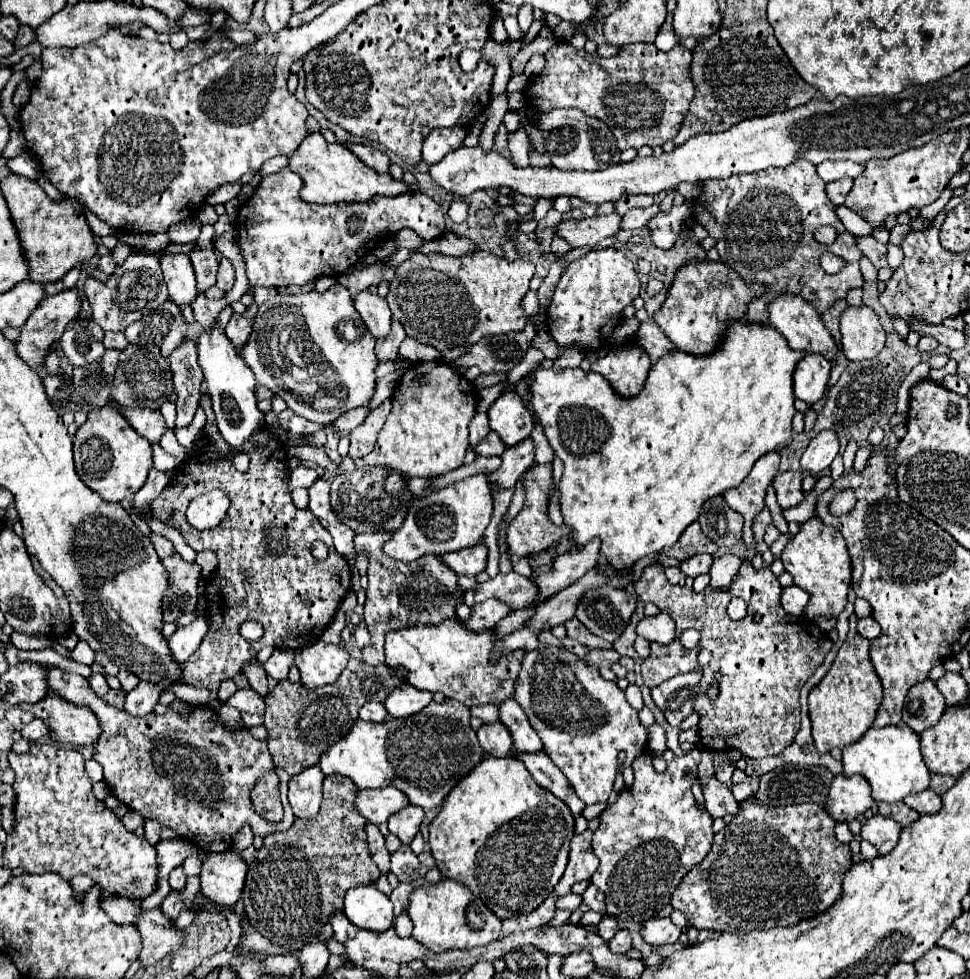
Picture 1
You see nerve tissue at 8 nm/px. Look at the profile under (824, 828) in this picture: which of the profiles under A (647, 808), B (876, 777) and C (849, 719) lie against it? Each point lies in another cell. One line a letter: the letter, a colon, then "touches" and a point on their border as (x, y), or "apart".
A: touches (692, 868)
B: apart
C: apart

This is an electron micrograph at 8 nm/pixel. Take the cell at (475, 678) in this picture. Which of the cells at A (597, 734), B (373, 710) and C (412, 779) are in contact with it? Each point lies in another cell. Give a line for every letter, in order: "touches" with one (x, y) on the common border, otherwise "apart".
A: touches (517, 674)
B: apart
C: touches (459, 702)

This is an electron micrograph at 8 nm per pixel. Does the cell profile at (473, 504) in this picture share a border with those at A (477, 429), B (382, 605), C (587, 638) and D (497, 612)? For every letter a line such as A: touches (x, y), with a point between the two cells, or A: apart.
A: apart
B: touches (402, 560)
C: apart
D: apart

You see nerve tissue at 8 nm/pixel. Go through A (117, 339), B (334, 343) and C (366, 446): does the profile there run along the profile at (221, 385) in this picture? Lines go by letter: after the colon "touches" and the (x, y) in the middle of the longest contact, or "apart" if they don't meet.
A: apart
B: touches (250, 369)
C: apart

